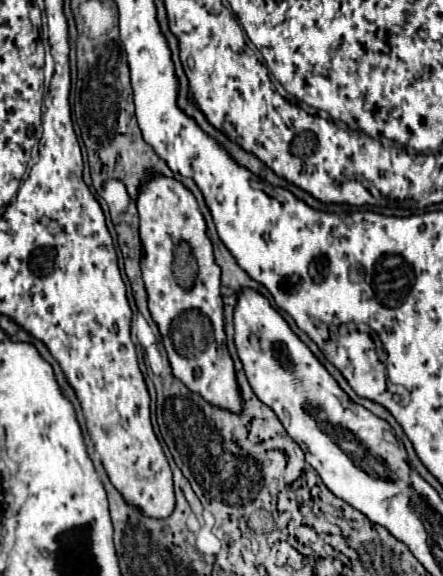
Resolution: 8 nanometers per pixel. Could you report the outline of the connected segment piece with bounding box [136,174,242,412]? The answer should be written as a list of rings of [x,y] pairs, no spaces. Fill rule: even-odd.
[[[152,174],[138,186],[136,208],[140,214],[139,235],[143,255],[140,268],[148,297],[148,309],[162,334],[174,376],[180,378],[190,390],[202,394],[210,404],[240,412],[242,402],[234,364],[226,350],[220,268],[214,262],[212,242],[206,234],[206,222],[194,194],[180,180]],[[180,240],[190,242],[198,262],[198,280],[192,284],[192,288],[182,288],[172,274],[174,246]]]

